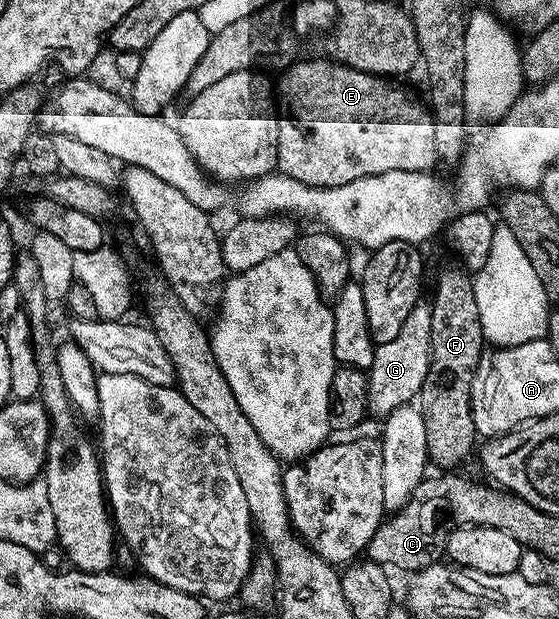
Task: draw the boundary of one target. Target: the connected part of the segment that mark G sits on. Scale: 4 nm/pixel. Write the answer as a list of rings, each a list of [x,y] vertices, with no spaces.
[[[420,303],[409,311],[401,332],[389,343],[376,345],[373,363],[365,371],[367,375],[367,411],[373,418],[385,419],[402,405],[412,404],[425,383],[425,375],[431,362],[431,306]]]

